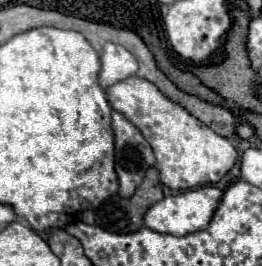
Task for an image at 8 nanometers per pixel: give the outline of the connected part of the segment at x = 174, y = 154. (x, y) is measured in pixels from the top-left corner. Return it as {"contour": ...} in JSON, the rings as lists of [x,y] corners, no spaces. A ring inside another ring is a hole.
{"contour":[[[130,76],[110,88],[106,88],[110,106],[122,112],[148,140],[156,156],[156,168],[160,172],[160,182],[170,190],[192,190],[198,186],[218,184],[238,160],[238,150],[232,142],[212,128],[202,124],[180,104],[174,104],[166,94],[162,94],[150,80]]]}

